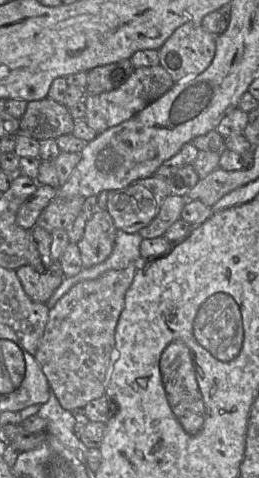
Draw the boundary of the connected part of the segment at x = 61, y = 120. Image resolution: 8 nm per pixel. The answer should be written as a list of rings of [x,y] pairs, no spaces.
[[[46,97],[28,102],[19,121],[18,132],[40,141],[72,133],[75,120],[67,106]]]

